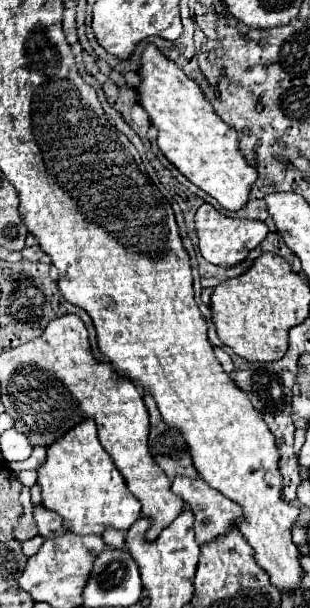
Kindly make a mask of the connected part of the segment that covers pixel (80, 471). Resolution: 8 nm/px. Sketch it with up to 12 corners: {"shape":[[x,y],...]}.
{"shape":[[91,418],[47,448],[43,506],[73,534],[129,530],[139,500]]}

